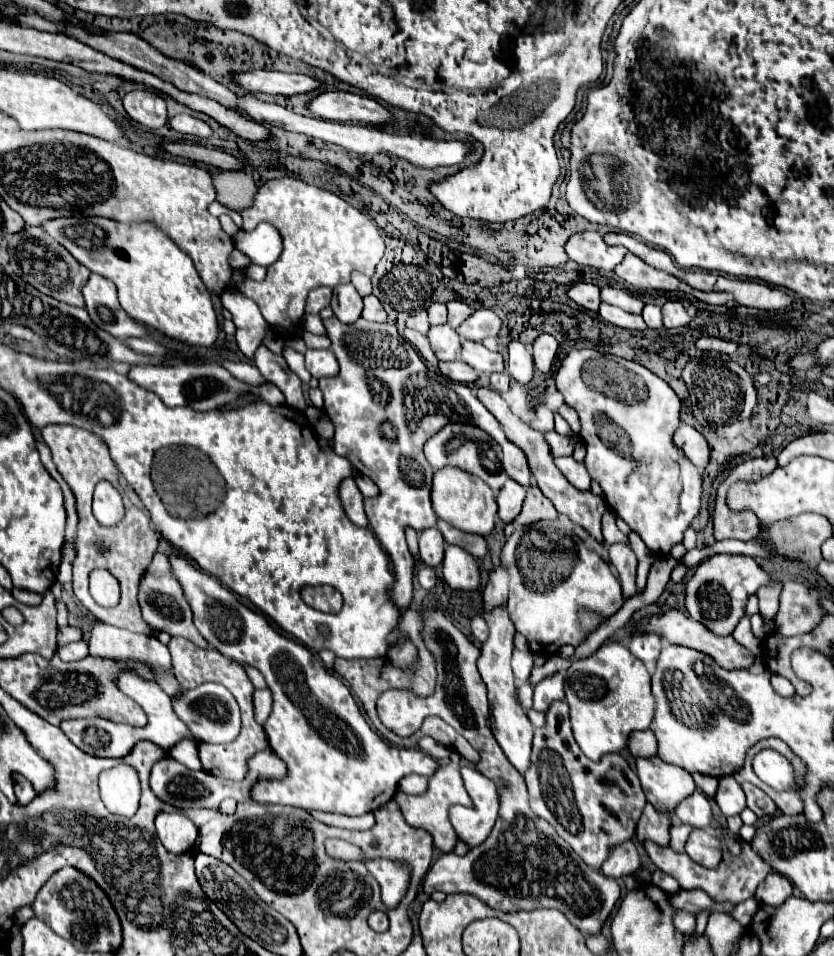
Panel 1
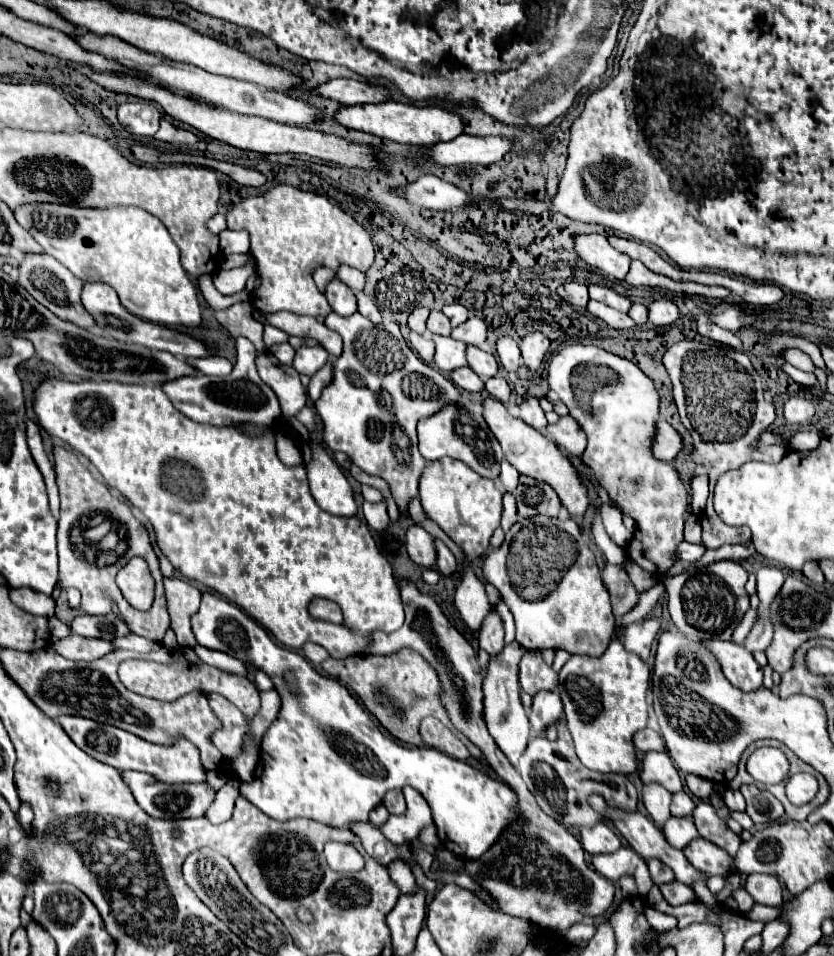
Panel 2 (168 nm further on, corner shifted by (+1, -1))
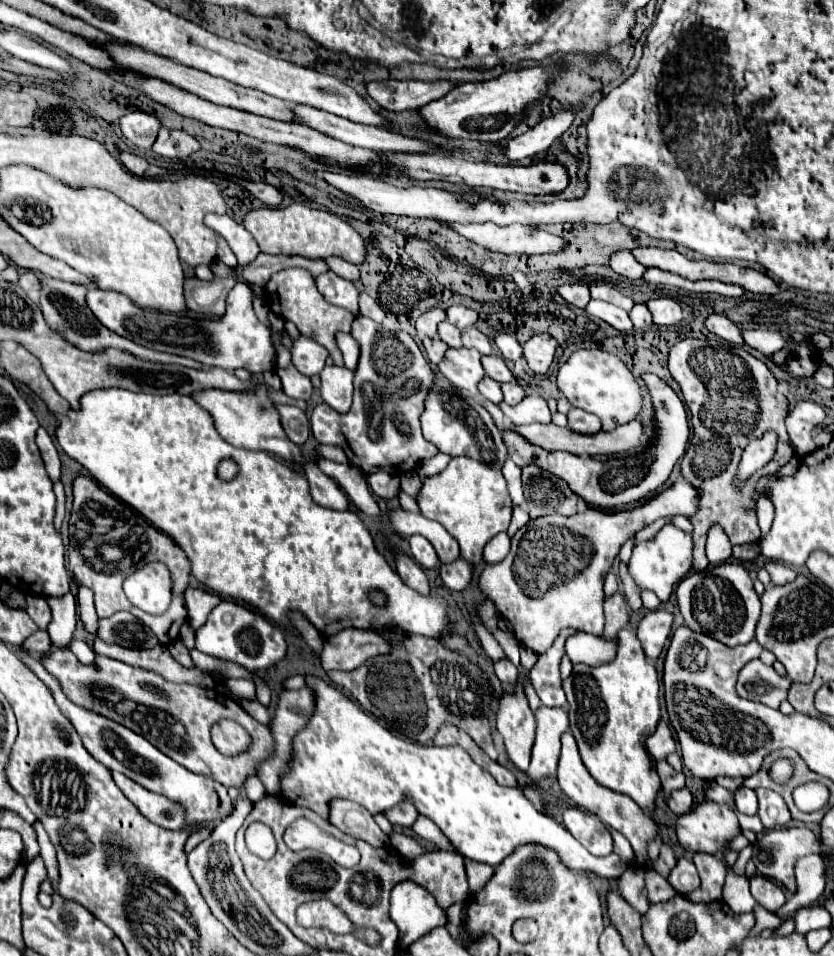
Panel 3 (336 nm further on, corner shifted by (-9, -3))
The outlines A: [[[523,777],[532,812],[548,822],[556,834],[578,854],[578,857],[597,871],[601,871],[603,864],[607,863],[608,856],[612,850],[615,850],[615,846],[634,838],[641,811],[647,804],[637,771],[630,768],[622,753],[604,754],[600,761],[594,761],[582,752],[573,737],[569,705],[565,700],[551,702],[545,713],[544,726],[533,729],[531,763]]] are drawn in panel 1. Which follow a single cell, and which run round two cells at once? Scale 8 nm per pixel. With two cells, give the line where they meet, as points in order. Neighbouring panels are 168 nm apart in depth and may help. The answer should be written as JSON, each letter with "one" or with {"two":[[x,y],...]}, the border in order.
{"A":"one"}

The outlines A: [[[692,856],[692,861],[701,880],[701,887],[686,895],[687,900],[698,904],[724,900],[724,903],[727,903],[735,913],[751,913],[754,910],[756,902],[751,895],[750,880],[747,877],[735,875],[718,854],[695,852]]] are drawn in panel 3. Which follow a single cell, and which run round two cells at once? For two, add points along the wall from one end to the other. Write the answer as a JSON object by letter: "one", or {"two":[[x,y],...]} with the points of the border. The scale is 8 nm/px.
{"A":{"two":[[728,868],[724,878],[722,899]]}}

